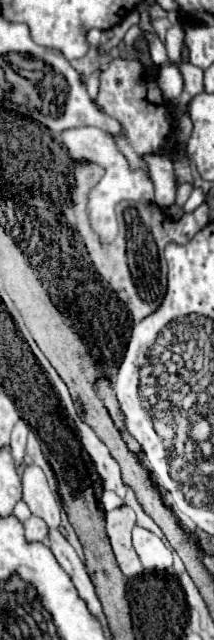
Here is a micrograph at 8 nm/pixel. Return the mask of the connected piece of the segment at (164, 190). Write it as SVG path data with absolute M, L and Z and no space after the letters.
M161 155L145 157L149 165L149 175L155 185L155 203L171 207L175 205L175 189L177 189L177 175L173 169L173 161Z

